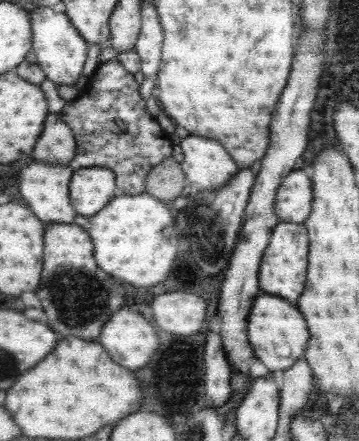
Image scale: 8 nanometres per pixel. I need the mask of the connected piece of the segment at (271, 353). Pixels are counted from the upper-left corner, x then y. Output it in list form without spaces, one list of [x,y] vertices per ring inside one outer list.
[[[267,292],[259,294],[247,317],[249,344],[253,348],[254,357],[257,357],[269,372],[287,371],[297,359],[304,359],[305,349],[311,338],[307,322],[291,303]]]

